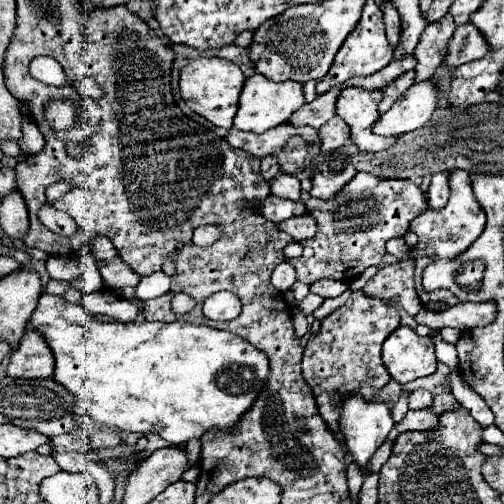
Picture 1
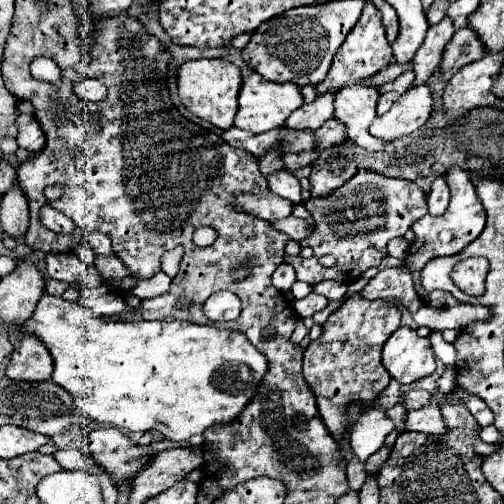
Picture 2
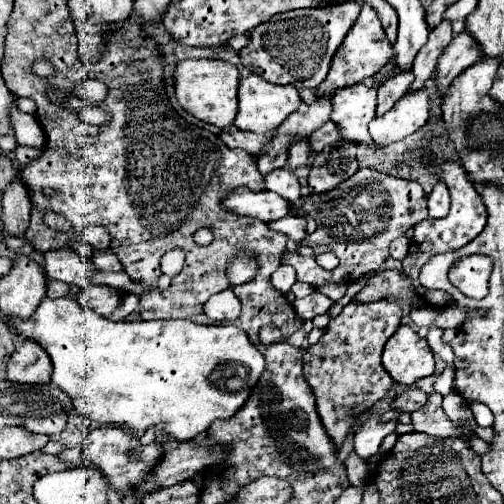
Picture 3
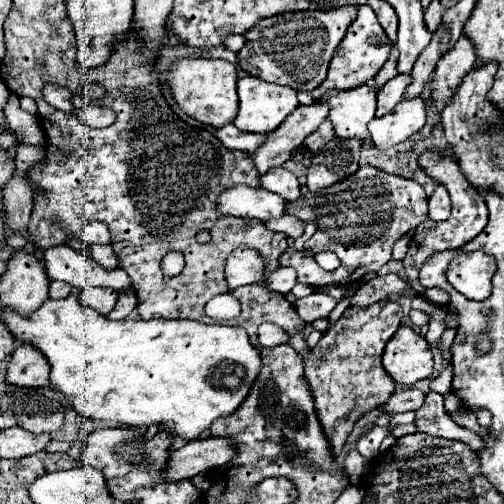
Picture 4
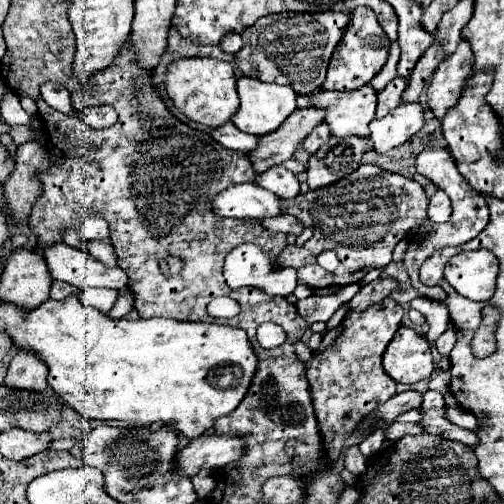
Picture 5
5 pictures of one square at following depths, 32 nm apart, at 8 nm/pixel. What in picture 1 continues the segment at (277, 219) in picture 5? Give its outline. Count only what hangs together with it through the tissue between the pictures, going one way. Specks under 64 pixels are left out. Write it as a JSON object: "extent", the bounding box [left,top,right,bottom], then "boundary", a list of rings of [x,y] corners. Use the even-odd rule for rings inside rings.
{"extent":[276,216,316,242],"boundary":[[[298,216],[298,218],[290,218],[290,220],[284,220],[280,224],[276,224],[282,232],[290,234],[296,242],[302,242],[306,238],[312,238],[314,232],[316,232],[316,220],[312,216]]]}

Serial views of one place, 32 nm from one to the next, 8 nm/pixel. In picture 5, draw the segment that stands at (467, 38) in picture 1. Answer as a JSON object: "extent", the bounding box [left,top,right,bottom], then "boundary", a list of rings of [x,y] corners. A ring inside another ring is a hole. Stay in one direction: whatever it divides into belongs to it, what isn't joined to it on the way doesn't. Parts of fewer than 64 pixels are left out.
{"extent":[426,40,472,120],"boundary":[[[462,40],[460,48],[440,64],[428,88],[426,104],[438,120],[442,120],[446,112],[456,106],[464,82],[470,76],[470,70],[472,70],[472,50]]]}

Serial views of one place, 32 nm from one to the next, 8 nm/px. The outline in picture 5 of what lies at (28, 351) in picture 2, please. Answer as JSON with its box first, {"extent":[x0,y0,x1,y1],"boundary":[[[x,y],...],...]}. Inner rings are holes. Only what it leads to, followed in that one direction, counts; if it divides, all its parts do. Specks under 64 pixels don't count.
{"extent":[4,350,48,392],"boundary":[[[18,350],[8,366],[8,374],[6,374],[4,384],[14,390],[44,392],[48,388],[46,376],[48,376],[46,364],[42,364],[34,354]]]}

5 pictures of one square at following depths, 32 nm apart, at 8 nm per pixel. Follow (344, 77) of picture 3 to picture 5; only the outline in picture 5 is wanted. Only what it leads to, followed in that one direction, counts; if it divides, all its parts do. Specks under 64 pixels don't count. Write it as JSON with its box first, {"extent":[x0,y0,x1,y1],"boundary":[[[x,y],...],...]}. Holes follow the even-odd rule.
{"extent":[322,8,390,90],"boundary":[[[356,8],[352,10],[348,28],[336,46],[336,52],[332,54],[330,66],[328,66],[328,76],[322,84],[324,90],[358,90],[366,86],[386,64],[388,60],[388,48],[390,48],[390,38],[386,32],[380,28],[378,20],[374,18],[374,12],[370,8]]]}

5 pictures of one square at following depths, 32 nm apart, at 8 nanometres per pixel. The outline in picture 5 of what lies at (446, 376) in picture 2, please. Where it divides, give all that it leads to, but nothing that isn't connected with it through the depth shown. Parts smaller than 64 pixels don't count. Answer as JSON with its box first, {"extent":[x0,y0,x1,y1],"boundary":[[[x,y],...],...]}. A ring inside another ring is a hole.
{"extent":[428,370,448,392],"boundary":[[[448,370],[438,372],[436,376],[430,378],[428,390],[440,390],[440,392],[448,392]]]}

